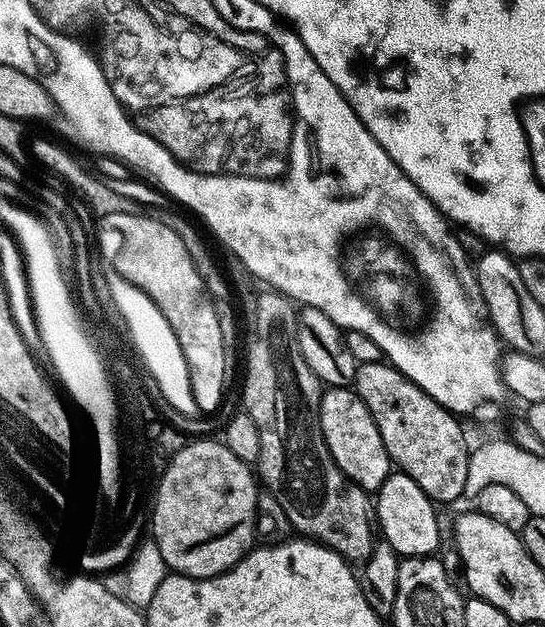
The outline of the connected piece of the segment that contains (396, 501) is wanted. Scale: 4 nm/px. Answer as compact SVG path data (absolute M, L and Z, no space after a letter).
M391 473L376 493L376 523L381 538L399 557L430 557L437 552L434 550L442 535L438 532L438 515L434 510L434 500L428 498L412 477L401 473Z

